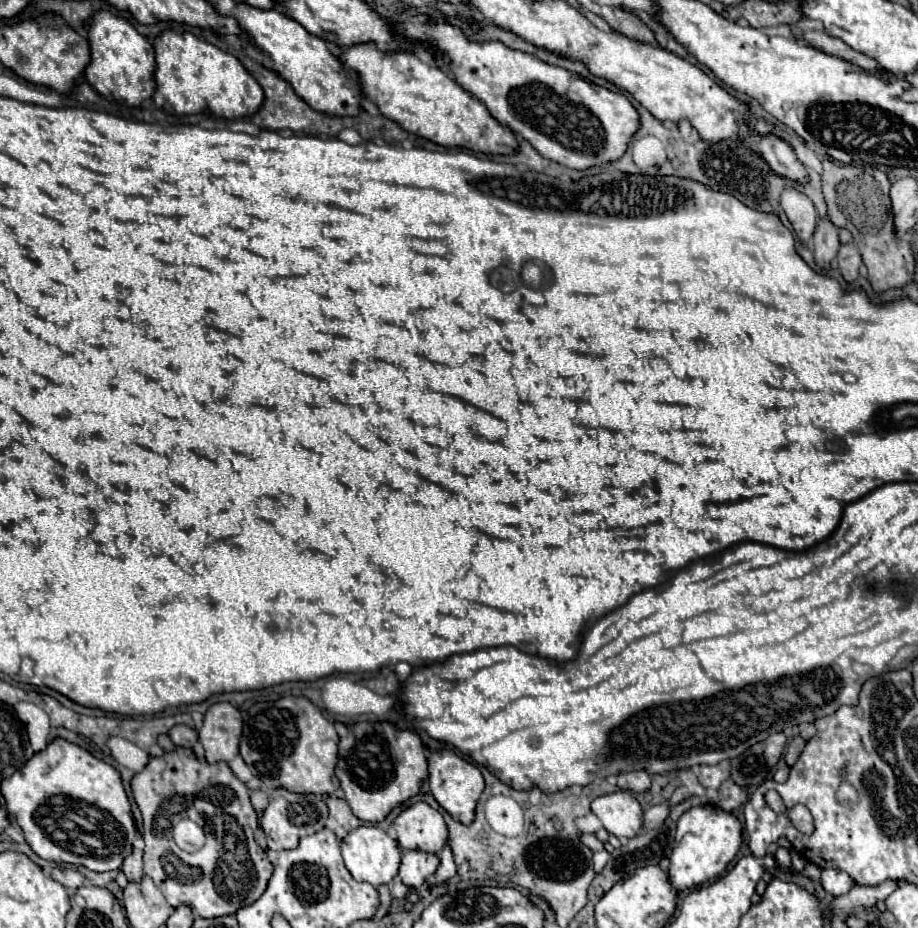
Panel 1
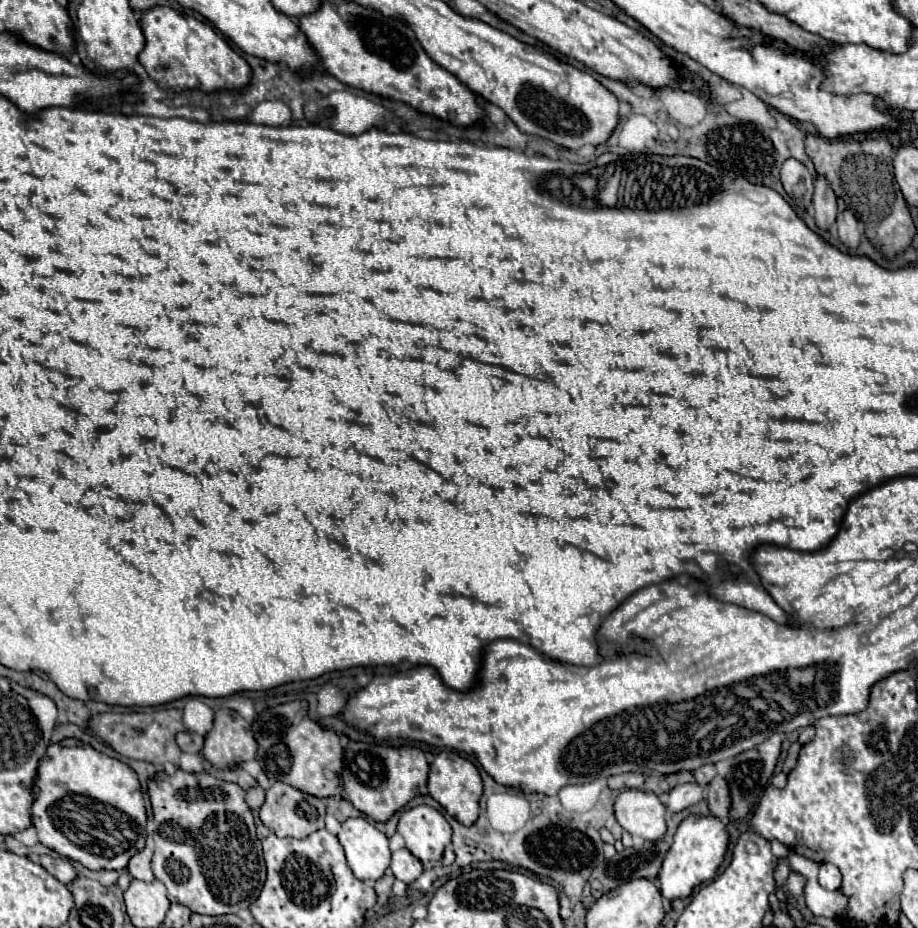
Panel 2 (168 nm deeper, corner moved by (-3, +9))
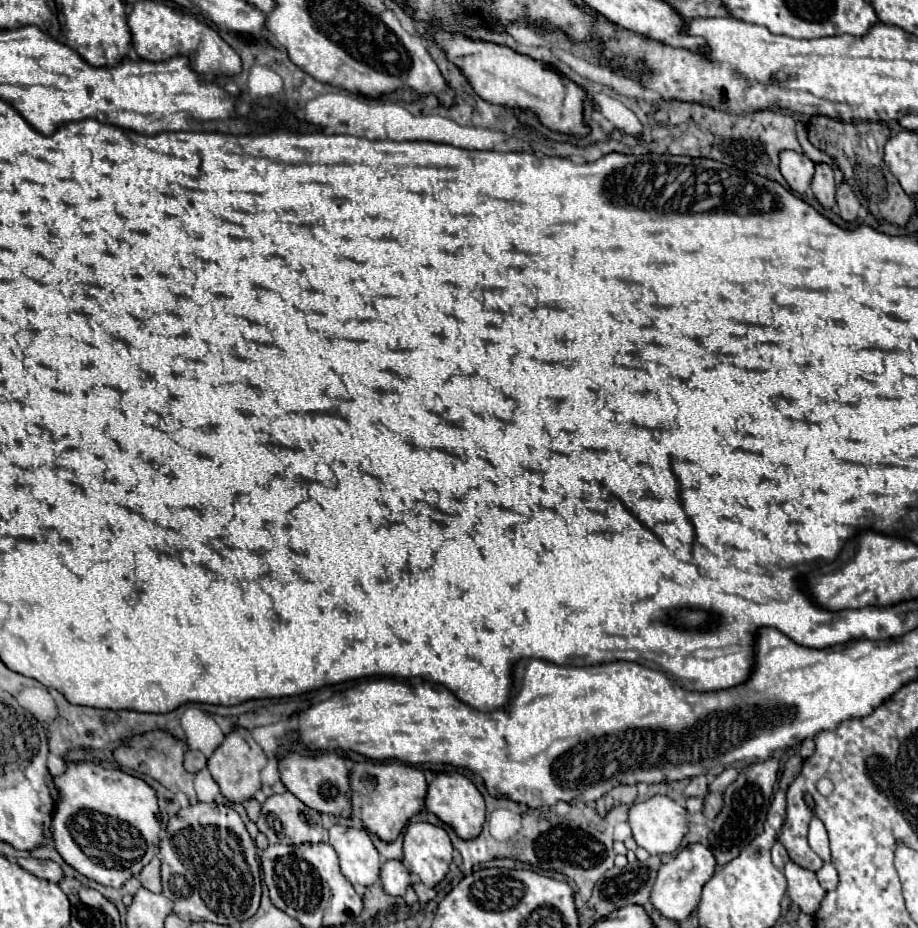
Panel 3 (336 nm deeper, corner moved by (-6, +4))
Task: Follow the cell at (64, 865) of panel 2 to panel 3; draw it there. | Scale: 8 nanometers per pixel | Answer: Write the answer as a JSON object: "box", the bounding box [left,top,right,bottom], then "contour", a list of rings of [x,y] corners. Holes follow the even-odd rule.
{"box":[18,857,64,883],"contour":[[[20,857],[20,859],[18,859],[18,865],[24,867],[26,871],[30,871],[32,875],[36,875],[36,877],[40,877],[40,879],[46,879],[46,881],[52,881],[52,883],[60,883],[60,879],[64,877],[60,865],[56,865],[54,861]]]}

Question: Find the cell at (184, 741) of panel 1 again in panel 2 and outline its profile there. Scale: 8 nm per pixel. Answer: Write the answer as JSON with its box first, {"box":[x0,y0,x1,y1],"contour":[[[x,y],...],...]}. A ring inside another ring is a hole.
{"box":[177,732,203,752],"contour":[[[179,732],[177,734],[177,744],[183,752],[201,752],[201,746],[203,746],[203,736],[201,734],[195,734],[195,732]]]}

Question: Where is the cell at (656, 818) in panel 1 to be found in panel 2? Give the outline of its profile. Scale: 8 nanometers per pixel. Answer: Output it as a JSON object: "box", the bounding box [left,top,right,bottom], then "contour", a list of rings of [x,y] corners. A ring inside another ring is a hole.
{"box":[667,784,703,812],"contour":[[[681,784],[671,788],[667,794],[667,812],[679,812],[697,804],[703,798],[703,788],[699,784]]]}

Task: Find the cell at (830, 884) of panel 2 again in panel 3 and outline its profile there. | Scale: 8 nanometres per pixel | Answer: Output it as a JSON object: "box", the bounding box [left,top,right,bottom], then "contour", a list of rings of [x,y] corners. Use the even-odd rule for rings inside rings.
{"box":[816,863,838,891],"contour":[[[824,863],[820,871],[816,871],[816,877],[820,881],[820,885],[826,889],[826,891],[832,891],[836,885],[838,885],[838,873],[836,869],[832,867],[832,863]]]}

